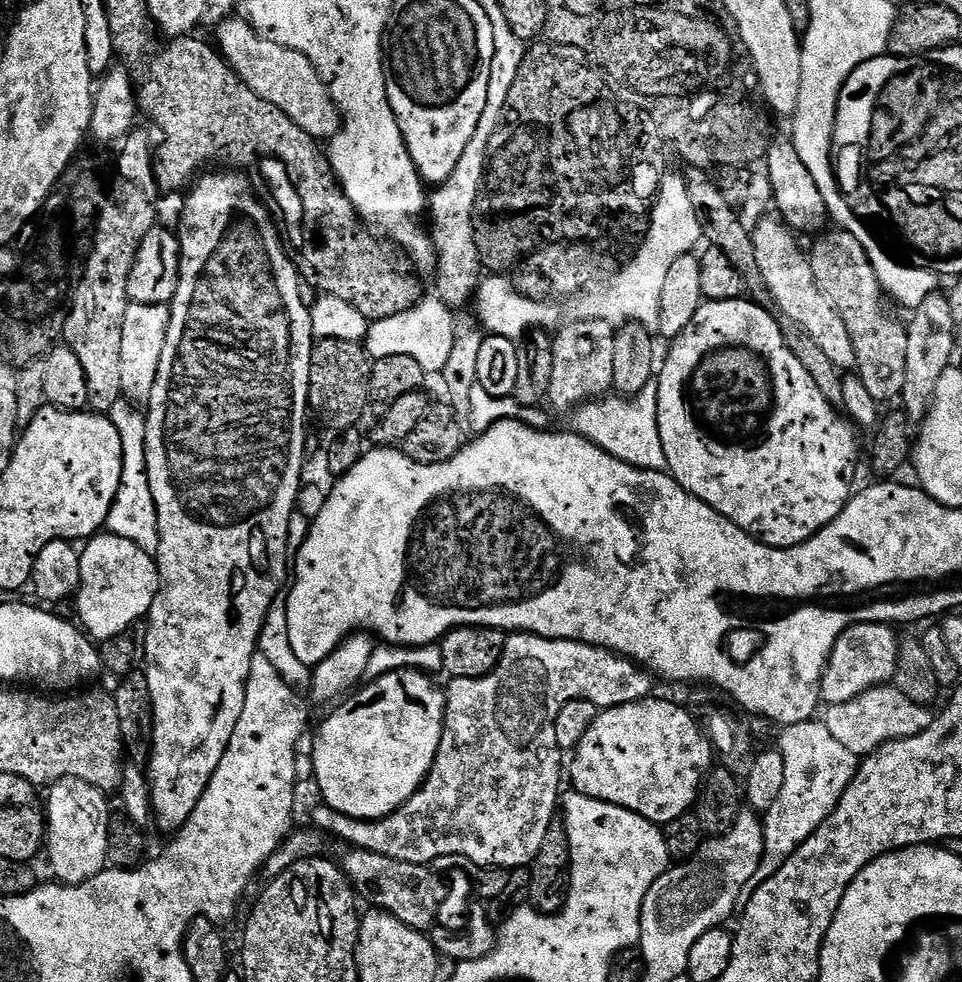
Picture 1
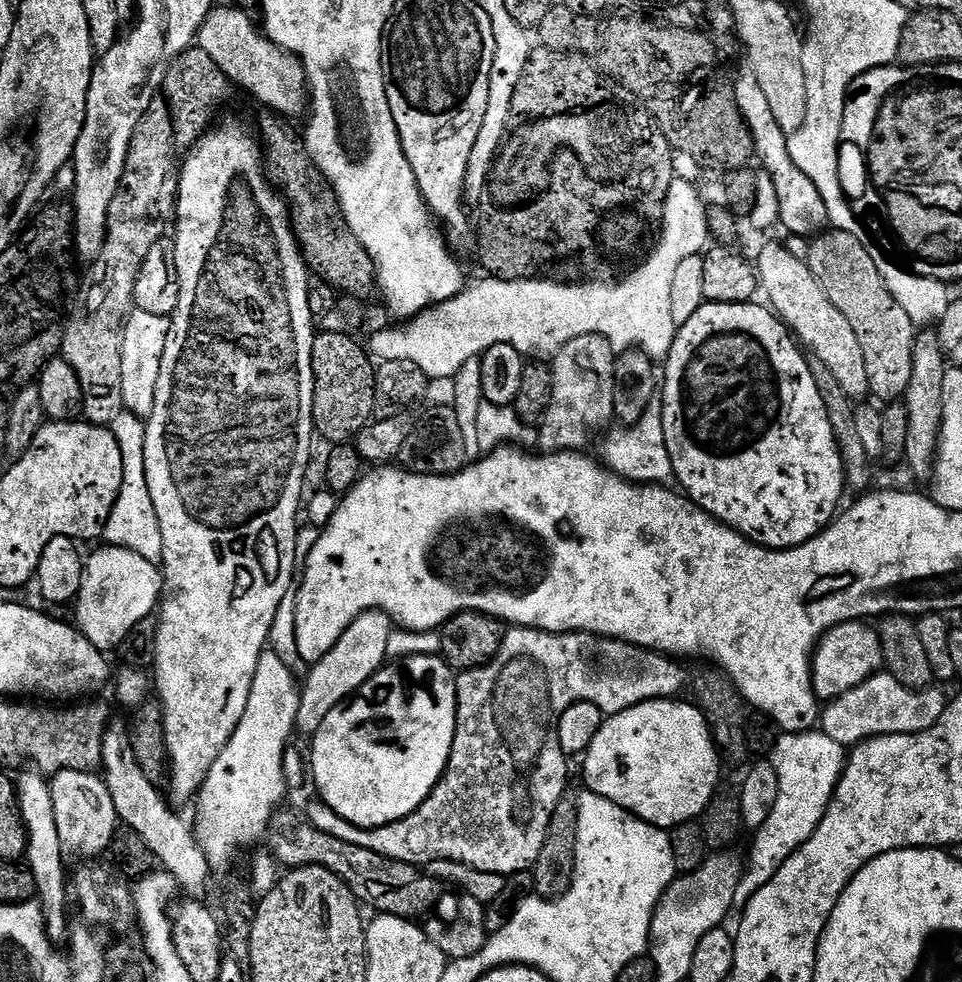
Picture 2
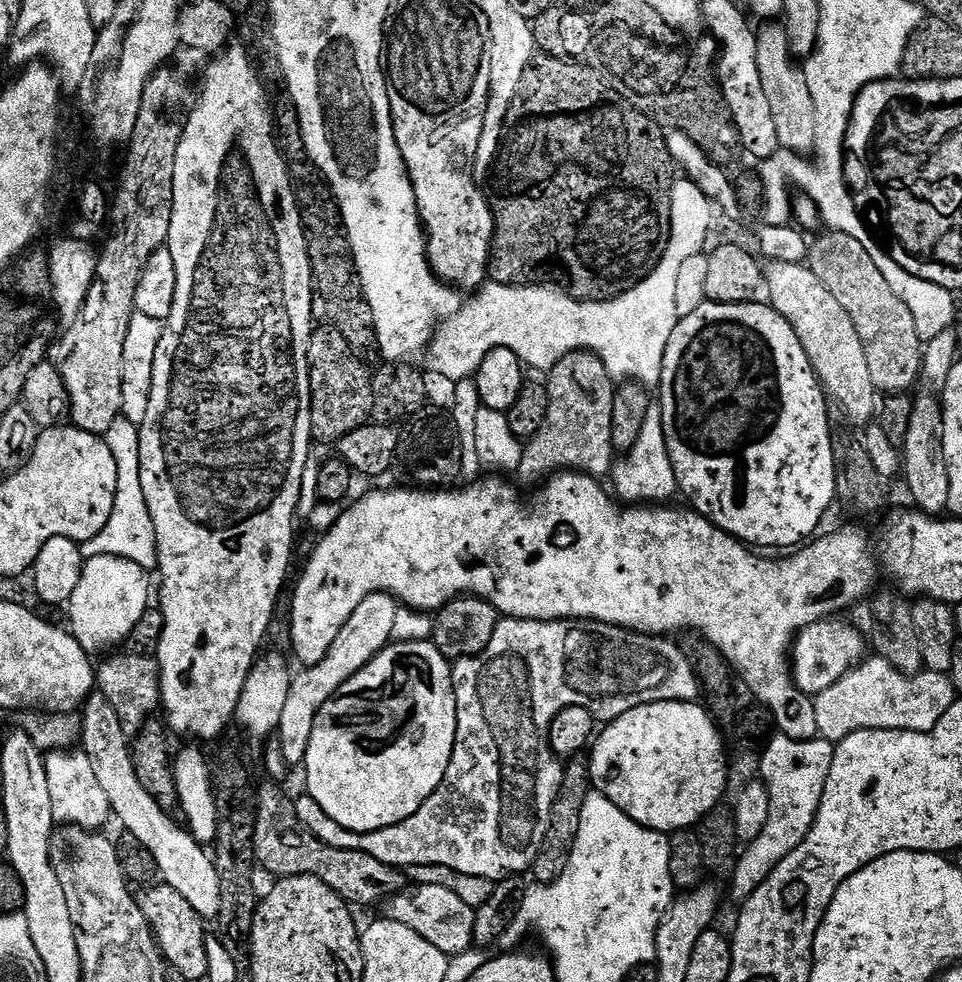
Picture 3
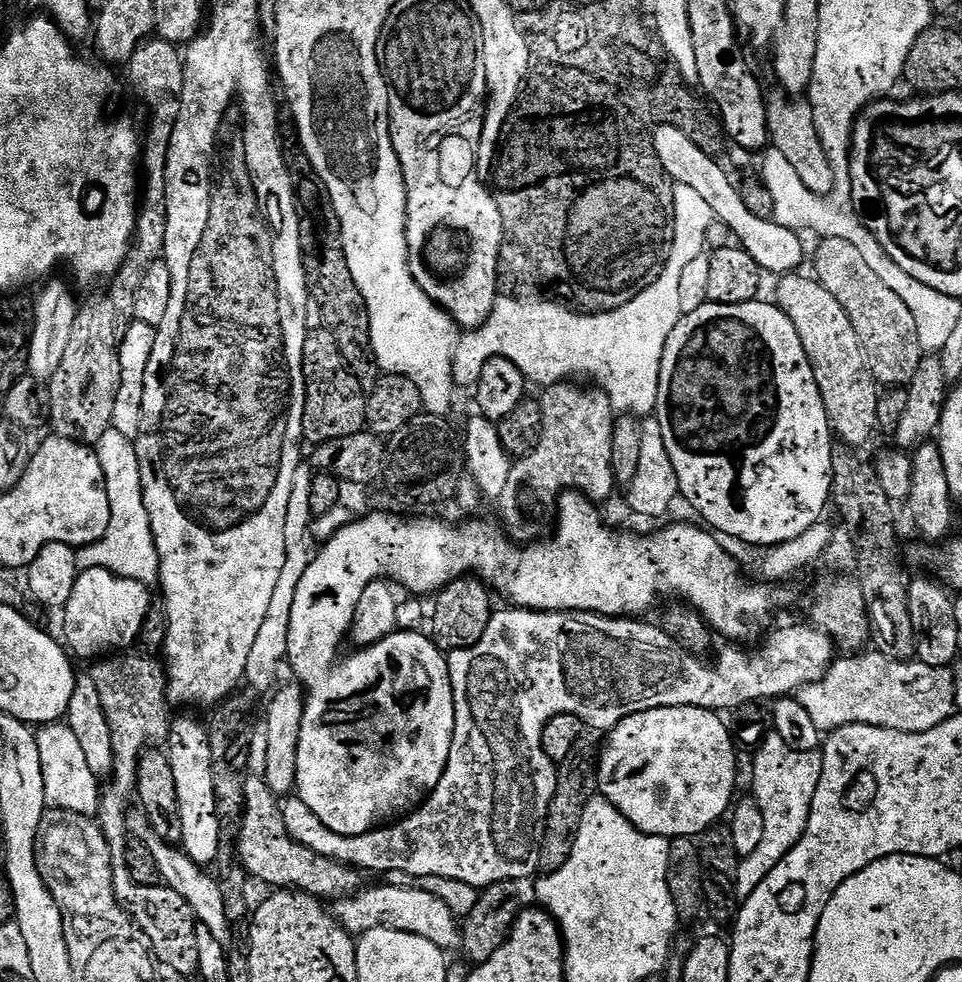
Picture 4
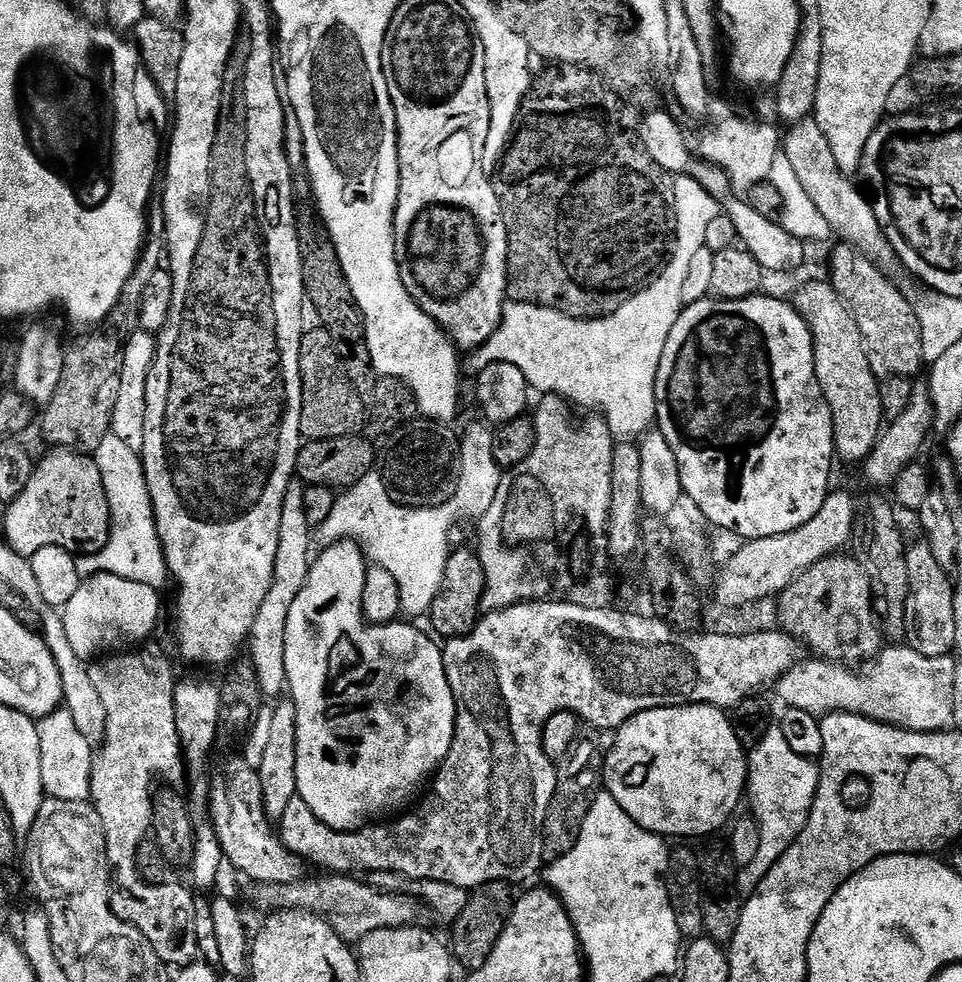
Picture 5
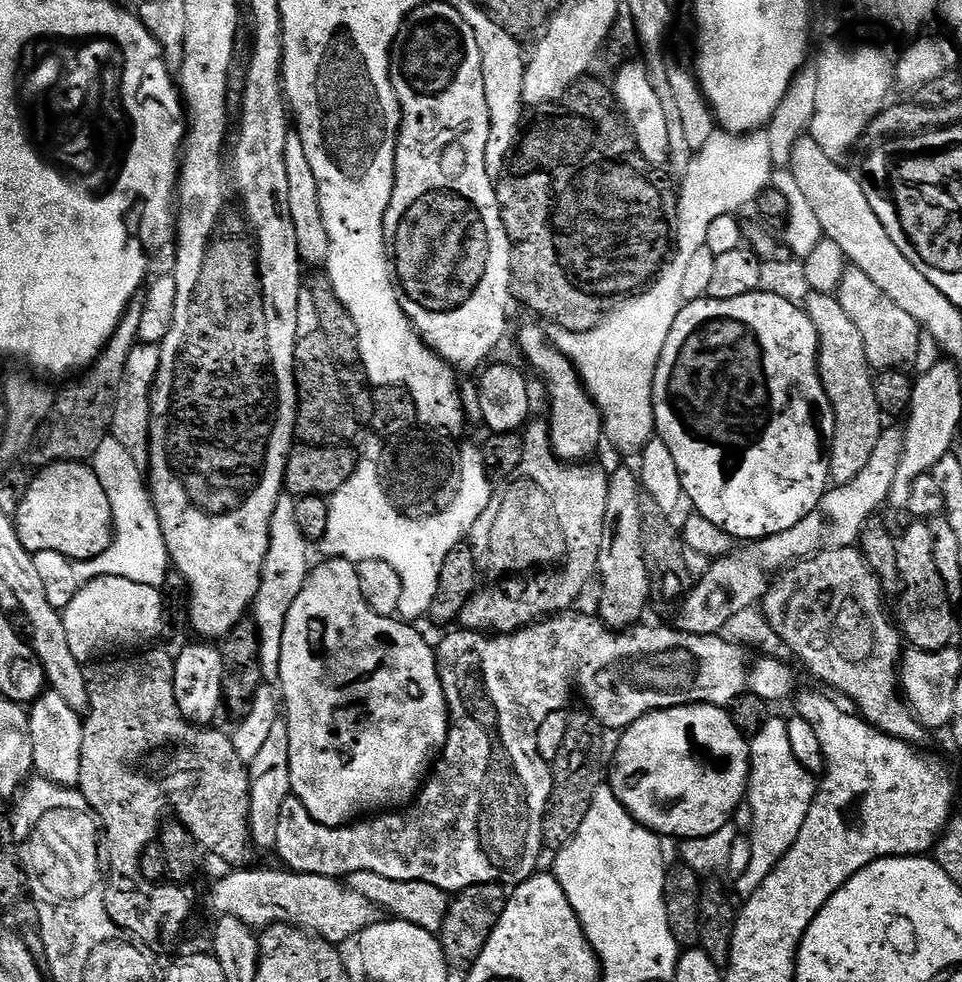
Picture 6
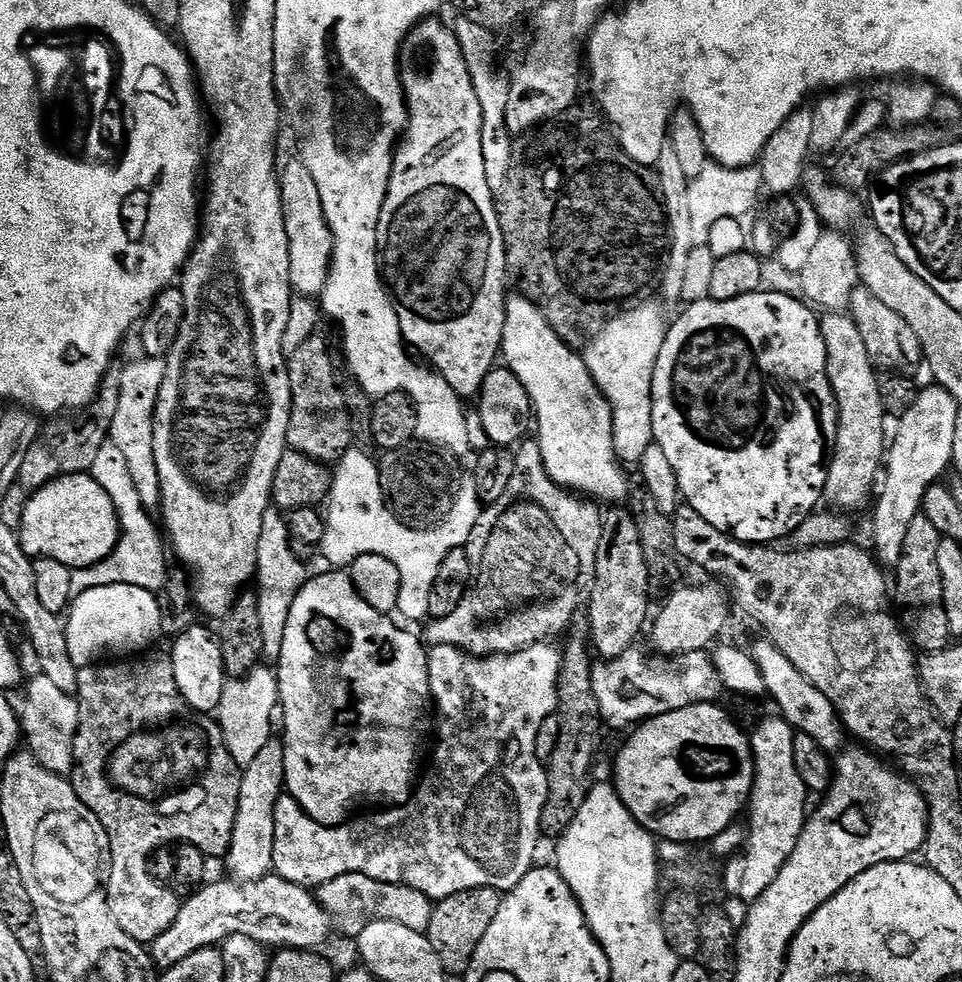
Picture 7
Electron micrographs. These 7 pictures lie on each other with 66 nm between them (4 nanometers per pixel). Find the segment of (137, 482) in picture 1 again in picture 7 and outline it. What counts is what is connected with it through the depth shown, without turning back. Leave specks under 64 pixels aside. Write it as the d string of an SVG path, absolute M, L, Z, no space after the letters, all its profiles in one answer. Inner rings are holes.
M111 442L104 444L102 450L98 450L98 458L94 458L90 475L98 482L98 486L102 486L102 490L106 490L106 494L110 494L110 502L114 502L114 510L118 514L120 523L120 541L116 543L116 549L102 562L73 571L73 593L85 592L94 586L111 584L142 586L142 590L163 593L169 583L168 560L164 557L166 540L161 529L159 532L155 522L152 521L153 513L147 512L142 506L142 498L138 496L138 489L134 486L134 478L130 476L130 469L126 466L126 457L122 454L122 450L118 450L118 446L114 446Z

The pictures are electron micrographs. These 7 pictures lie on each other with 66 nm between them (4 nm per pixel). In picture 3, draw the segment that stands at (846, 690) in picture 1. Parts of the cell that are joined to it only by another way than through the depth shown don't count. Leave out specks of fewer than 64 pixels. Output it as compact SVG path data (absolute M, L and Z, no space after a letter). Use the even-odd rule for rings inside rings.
M840 618L819 620L801 630L790 649L792 678L799 692L815 697L822 690L834 686L847 672L865 659L866 636L856 628L843 624Z

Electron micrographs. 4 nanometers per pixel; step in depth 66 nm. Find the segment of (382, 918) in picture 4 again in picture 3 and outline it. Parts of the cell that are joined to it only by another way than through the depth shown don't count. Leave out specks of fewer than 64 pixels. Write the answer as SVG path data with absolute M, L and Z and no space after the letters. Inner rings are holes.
M417 884L405 887L404 891L384 901L382 911L387 919L402 922L402 926L410 926L414 934L422 934L430 946L438 946L438 950L442 950L442 954L449 958L473 947L476 909L466 906L466 902L462 902L462 898L458 898L458 894L452 890L446 890L446 886Z

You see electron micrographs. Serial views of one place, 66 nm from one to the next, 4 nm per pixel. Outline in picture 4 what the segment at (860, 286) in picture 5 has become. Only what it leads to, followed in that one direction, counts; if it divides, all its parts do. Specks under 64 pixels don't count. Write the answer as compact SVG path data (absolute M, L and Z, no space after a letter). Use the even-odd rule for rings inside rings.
M826 237L819 241L816 248L816 272L815 279L819 280L821 286L830 290L838 302L842 302L842 310L850 314L850 322L858 334L858 338L864 347L864 359L866 367L872 373L877 385L880 386L906 386L914 378L922 359L922 351L919 346L917 323L914 322L914 315L902 302L898 295L894 294L889 286L883 282L880 274L874 271L873 267L866 262L861 251L851 242L843 238Z

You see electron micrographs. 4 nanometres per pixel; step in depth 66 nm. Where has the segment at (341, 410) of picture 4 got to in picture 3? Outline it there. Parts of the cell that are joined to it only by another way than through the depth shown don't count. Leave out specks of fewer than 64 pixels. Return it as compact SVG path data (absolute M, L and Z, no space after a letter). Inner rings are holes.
M331 326L313 331L308 343L308 377L310 378L310 426L313 441L335 445L350 430L358 430L369 423L372 414L373 373L361 357L348 345L346 338Z

